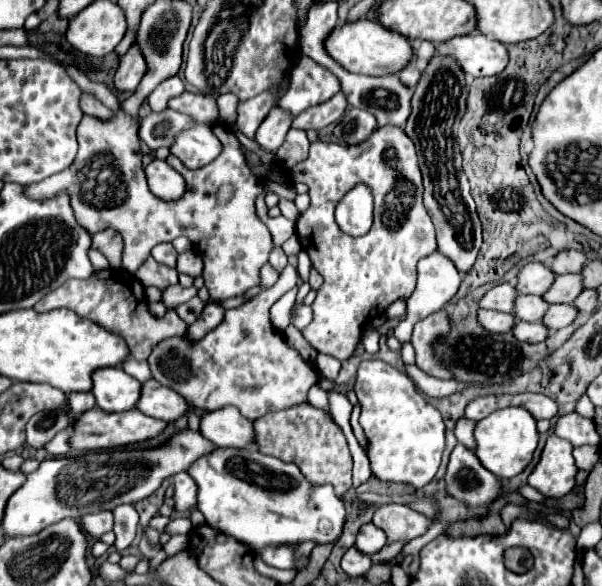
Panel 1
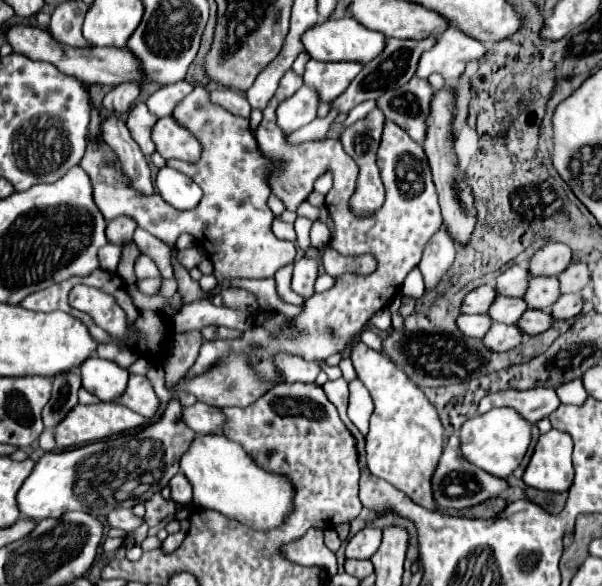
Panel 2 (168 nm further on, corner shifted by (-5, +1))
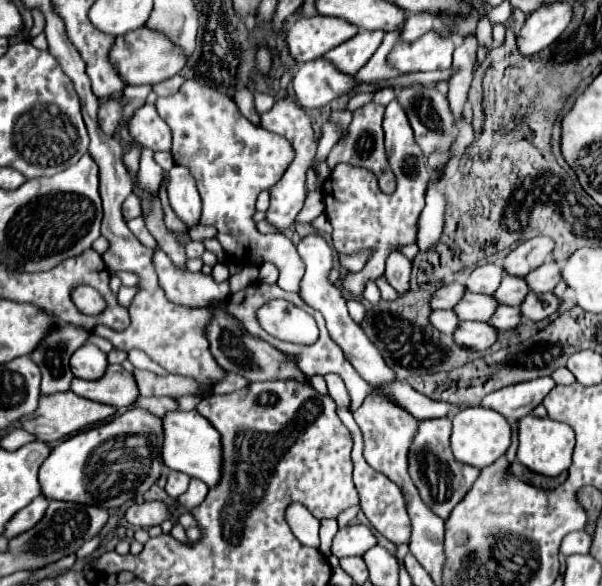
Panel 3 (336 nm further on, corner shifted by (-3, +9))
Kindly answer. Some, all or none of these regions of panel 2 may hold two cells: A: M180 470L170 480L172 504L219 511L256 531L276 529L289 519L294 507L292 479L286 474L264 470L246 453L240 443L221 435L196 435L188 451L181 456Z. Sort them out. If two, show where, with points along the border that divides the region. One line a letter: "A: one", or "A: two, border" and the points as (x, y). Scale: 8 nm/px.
A: two, border (181, 471), (192, 488), (192, 505)

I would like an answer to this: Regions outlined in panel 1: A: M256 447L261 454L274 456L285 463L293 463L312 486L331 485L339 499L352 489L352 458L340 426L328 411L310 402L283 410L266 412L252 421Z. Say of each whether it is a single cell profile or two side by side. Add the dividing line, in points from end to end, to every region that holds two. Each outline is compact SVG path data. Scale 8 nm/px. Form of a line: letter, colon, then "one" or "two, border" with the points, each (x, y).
A: one

